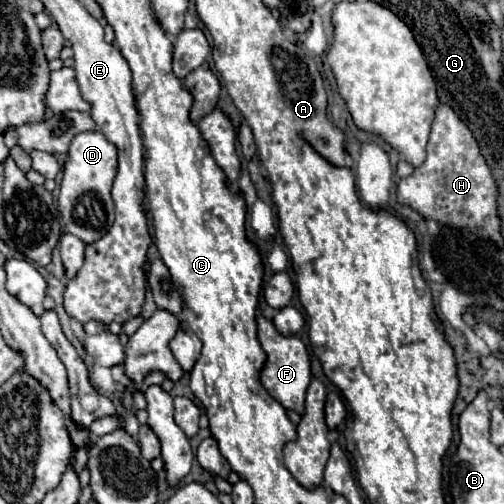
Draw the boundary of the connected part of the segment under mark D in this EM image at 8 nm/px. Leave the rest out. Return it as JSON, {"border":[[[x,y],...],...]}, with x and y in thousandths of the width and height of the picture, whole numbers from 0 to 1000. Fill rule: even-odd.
{"border":[[[196,260],[157,264],[141,280],[125,327],[125,355],[117,367],[113,411],[129,458],[153,466],[169,482],[185,482],[200,474],[224,446],[228,407],[224,407],[220,375],[232,347],[232,319],[236,319],[232,292]]]}

